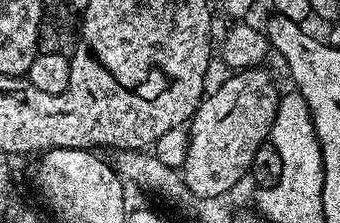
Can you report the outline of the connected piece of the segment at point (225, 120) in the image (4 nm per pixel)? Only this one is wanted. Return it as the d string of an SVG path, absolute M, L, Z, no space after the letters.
M262 68L239 69L231 73L231 78L223 86L218 86L203 97L202 104L195 112L193 121L189 123L190 143L186 153L186 162L180 168L186 179L186 189L195 199L217 196L249 174L252 156L256 156L256 148L271 137L274 118L280 113L278 107L278 90L274 82Z

